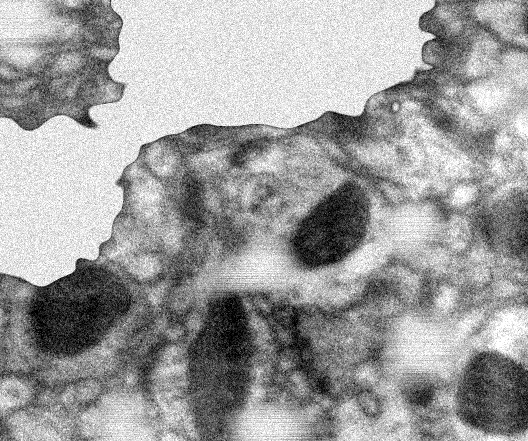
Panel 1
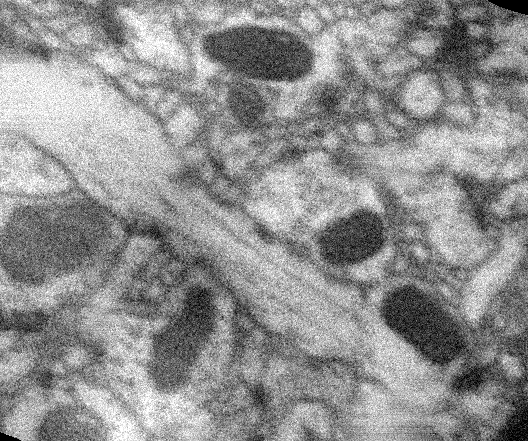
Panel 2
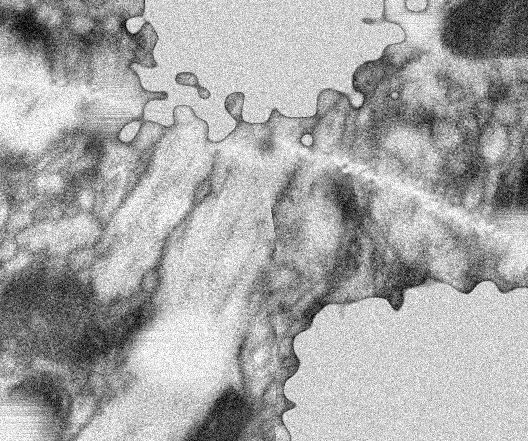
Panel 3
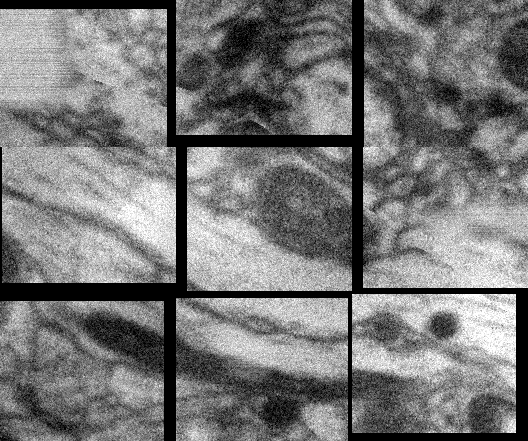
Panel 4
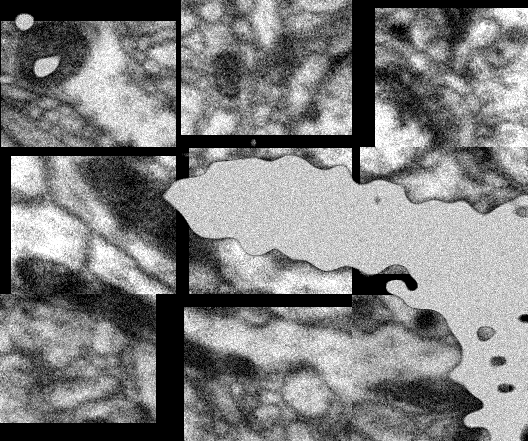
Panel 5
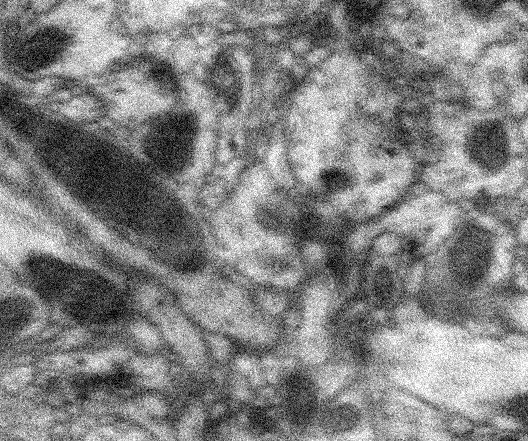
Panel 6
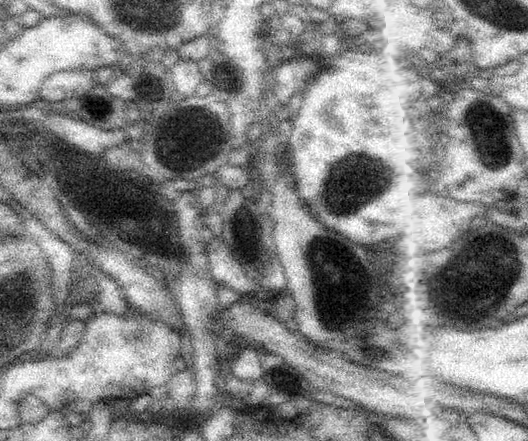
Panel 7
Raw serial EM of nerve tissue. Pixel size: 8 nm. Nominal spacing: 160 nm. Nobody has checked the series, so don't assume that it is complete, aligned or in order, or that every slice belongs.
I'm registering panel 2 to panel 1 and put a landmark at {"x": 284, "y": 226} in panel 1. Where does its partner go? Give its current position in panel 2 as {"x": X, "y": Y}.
{"x": 281, "y": 232}

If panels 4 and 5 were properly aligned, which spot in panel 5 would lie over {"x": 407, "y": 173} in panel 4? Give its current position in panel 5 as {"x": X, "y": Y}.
{"x": 418, "y": 164}

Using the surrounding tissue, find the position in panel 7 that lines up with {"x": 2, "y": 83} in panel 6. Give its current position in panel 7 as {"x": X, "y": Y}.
{"x": 3, "y": 90}

